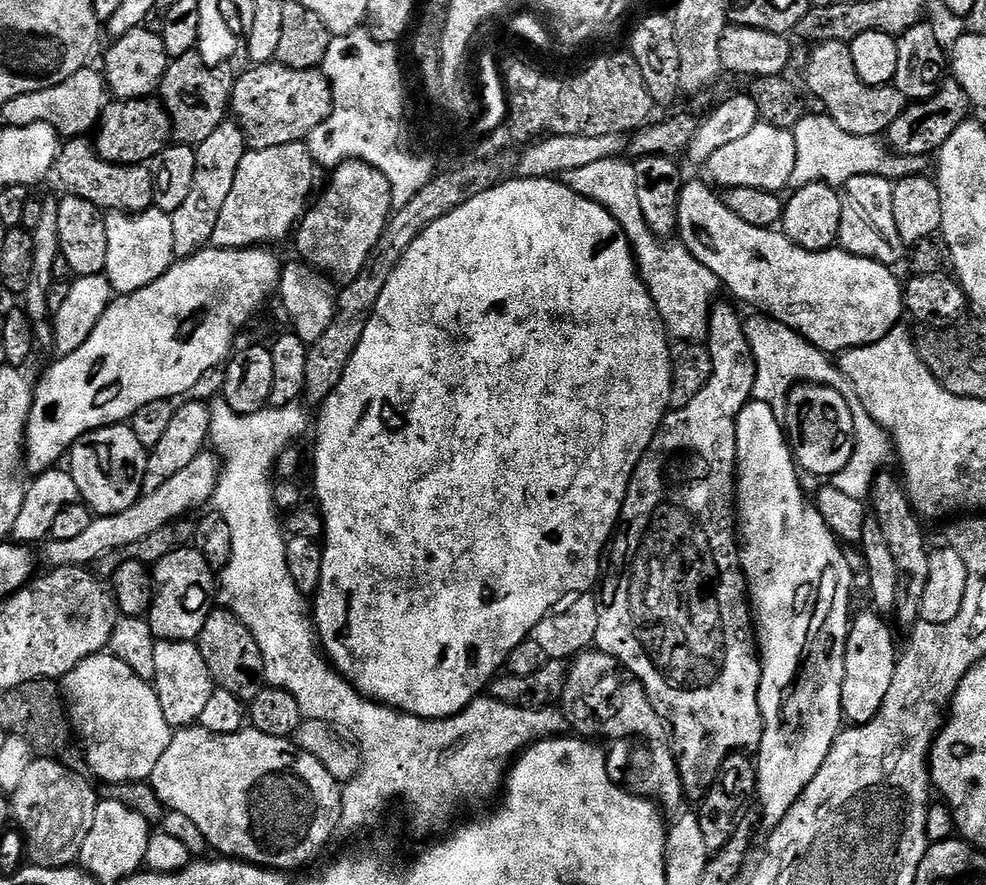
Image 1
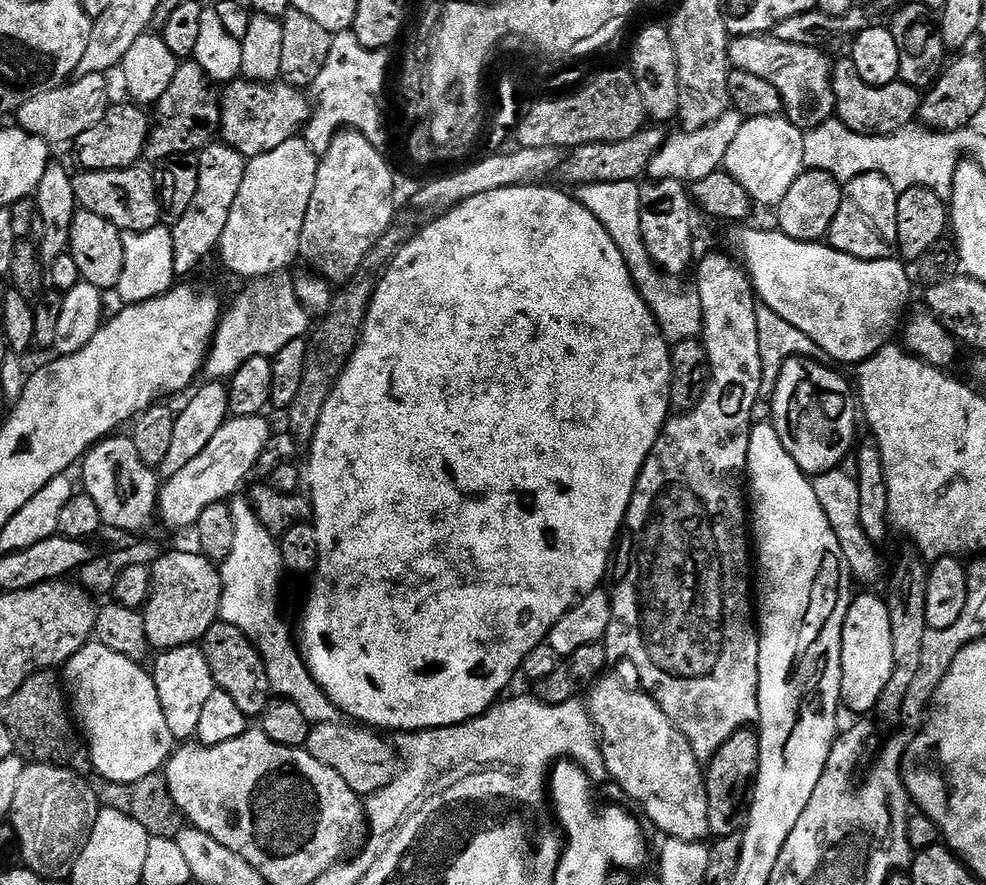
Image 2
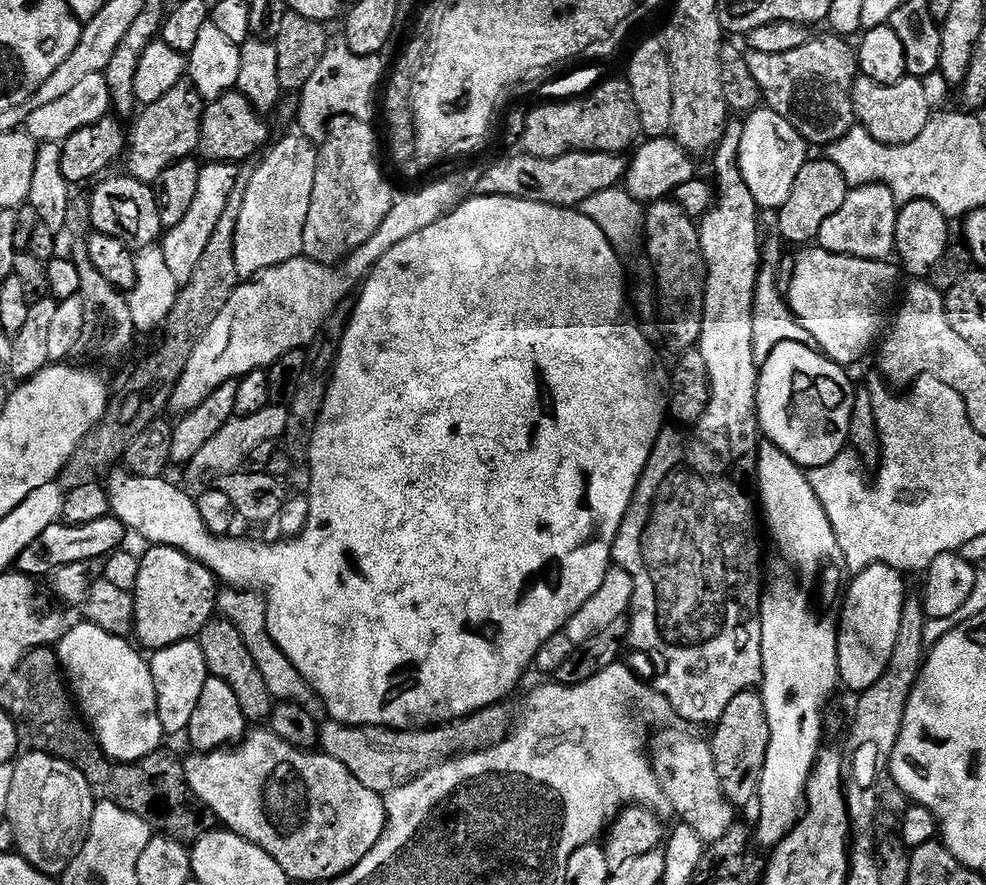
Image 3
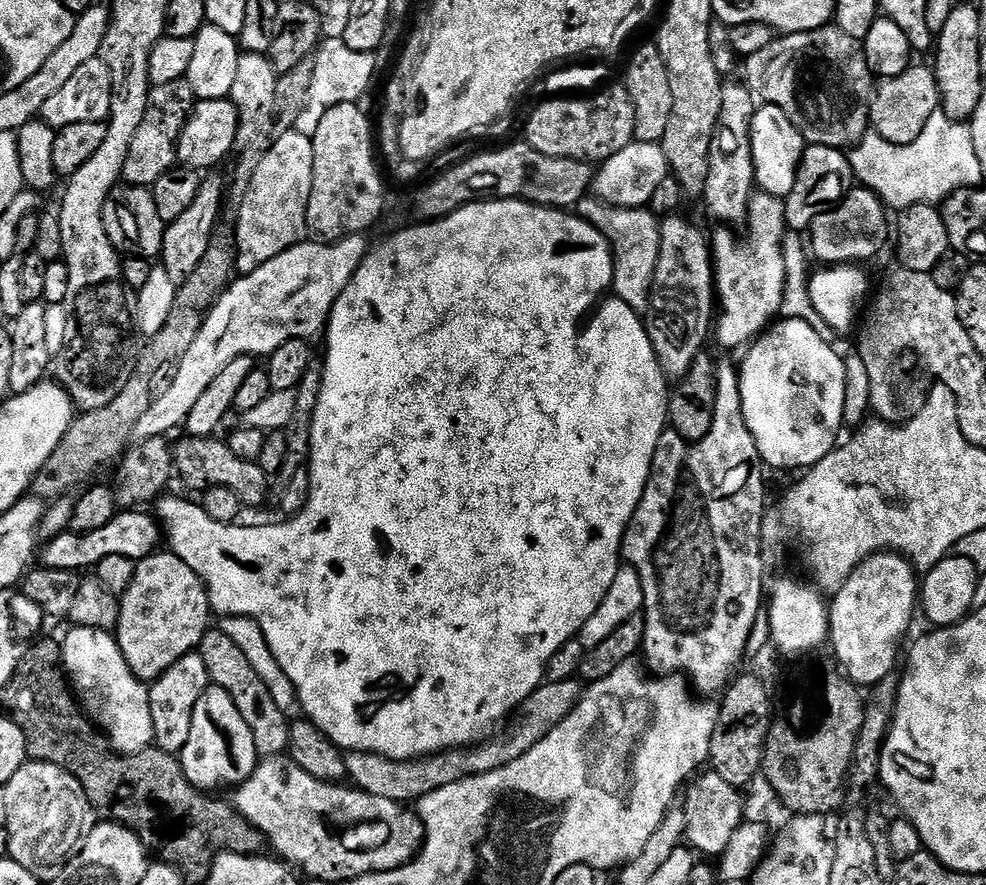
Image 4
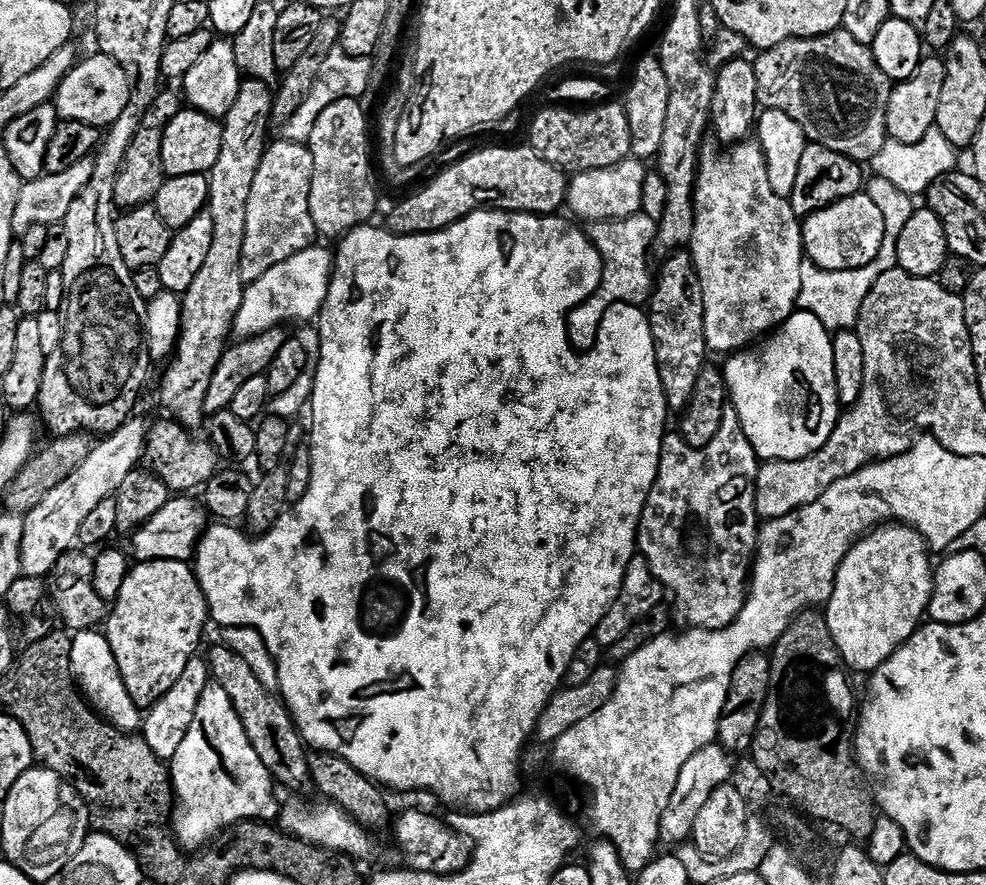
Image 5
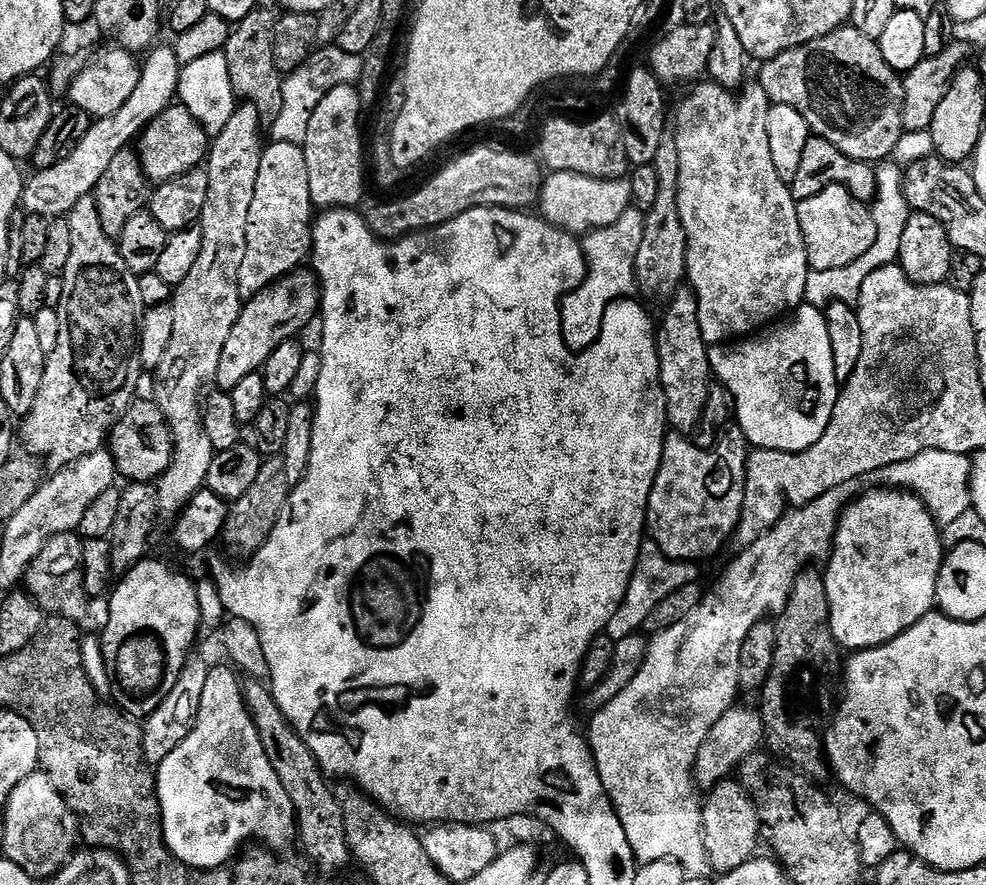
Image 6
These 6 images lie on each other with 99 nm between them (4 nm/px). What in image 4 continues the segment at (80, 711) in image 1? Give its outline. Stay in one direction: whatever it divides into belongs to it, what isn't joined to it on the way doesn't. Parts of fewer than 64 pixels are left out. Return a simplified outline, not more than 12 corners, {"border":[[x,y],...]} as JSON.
{"border":[[75,626],[68,683],[112,751],[153,747],[149,685],[115,635]]}

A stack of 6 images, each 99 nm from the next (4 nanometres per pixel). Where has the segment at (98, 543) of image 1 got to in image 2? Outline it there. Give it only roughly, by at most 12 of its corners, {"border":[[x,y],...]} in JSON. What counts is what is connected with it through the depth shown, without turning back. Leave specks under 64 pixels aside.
{"border":[[259,414],[225,420],[163,481],[159,519],[191,529],[253,475],[269,443]]}

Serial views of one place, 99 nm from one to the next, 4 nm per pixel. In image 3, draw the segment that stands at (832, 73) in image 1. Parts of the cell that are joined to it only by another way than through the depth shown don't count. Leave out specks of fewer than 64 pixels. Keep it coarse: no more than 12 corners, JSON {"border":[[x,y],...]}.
{"border":[[857,75],[859,127],[908,144],[934,115],[923,79]]}

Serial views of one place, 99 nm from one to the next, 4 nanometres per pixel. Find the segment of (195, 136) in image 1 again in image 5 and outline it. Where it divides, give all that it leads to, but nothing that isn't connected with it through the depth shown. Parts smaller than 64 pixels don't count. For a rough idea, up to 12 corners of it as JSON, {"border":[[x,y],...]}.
{"border":[[157,91],[114,182],[114,205],[151,205],[166,179],[164,128],[182,96]]}

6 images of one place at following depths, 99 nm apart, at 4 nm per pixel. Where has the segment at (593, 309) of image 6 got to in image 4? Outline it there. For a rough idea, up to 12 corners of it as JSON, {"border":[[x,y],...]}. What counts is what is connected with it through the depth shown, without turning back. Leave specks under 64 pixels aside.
{"border":[[579,200],[612,248],[615,299],[648,311],[660,220],[648,208]]}

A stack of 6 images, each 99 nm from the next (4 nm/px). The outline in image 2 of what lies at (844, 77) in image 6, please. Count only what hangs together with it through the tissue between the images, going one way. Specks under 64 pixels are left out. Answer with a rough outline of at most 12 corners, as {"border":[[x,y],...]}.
{"border":[[735,37],[733,69],[770,82],[802,130],[833,119],[833,61],[808,44]]}

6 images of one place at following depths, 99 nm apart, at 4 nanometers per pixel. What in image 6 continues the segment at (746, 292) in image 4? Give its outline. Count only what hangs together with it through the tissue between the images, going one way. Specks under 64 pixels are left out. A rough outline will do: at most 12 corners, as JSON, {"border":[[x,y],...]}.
{"border":[[766,90],[674,112],[686,280],[709,346],[805,303]]}

